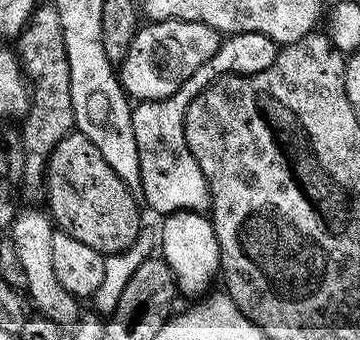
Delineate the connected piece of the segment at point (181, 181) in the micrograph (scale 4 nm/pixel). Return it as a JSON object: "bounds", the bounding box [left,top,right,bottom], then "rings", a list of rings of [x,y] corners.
{"bounds":[132,33,280,214],"rings":[[[232,33],[223,40],[221,47],[172,95],[159,101],[139,101],[132,109],[132,131],[136,135],[136,151],[140,151],[141,200],[146,200],[145,208],[154,213],[205,214],[210,208],[210,188],[200,171],[200,163],[188,151],[184,135],[184,119],[192,99],[205,91],[213,81],[227,75],[257,75],[268,71],[276,59],[280,46],[268,35],[259,33]]]}

